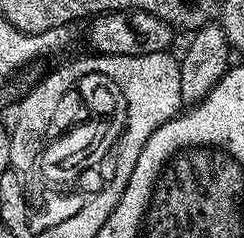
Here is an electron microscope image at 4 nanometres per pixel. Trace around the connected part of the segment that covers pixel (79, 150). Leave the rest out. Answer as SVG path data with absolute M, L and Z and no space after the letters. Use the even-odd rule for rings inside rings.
M91 73L82 76L77 82L76 88L81 97L81 101L86 105L86 110L90 112L86 121L64 133L56 140L51 140L43 147L43 151L38 161L39 171L50 182L70 182L77 181L82 171L95 167L107 152L120 139L120 134L124 130L125 120L128 118L126 112L125 94L118 84L101 73Z

